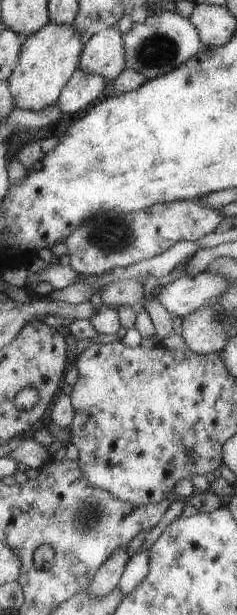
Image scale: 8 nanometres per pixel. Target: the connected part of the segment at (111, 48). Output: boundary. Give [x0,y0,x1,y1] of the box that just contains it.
[80,25,127,80]

